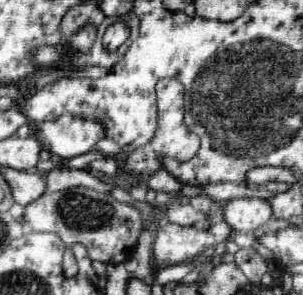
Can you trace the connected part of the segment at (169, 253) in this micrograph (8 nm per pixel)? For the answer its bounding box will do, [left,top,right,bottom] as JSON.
[151,220,233,270]

